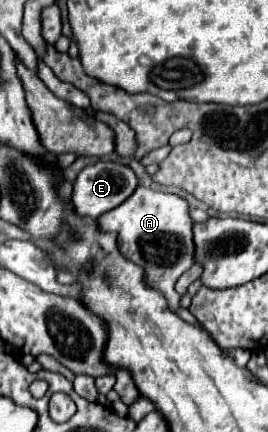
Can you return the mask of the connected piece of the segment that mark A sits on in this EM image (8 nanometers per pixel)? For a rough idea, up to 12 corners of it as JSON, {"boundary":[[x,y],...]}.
{"boundary":[[138,187],[98,217],[148,287],[180,305],[176,279],[194,265],[188,203]]}

